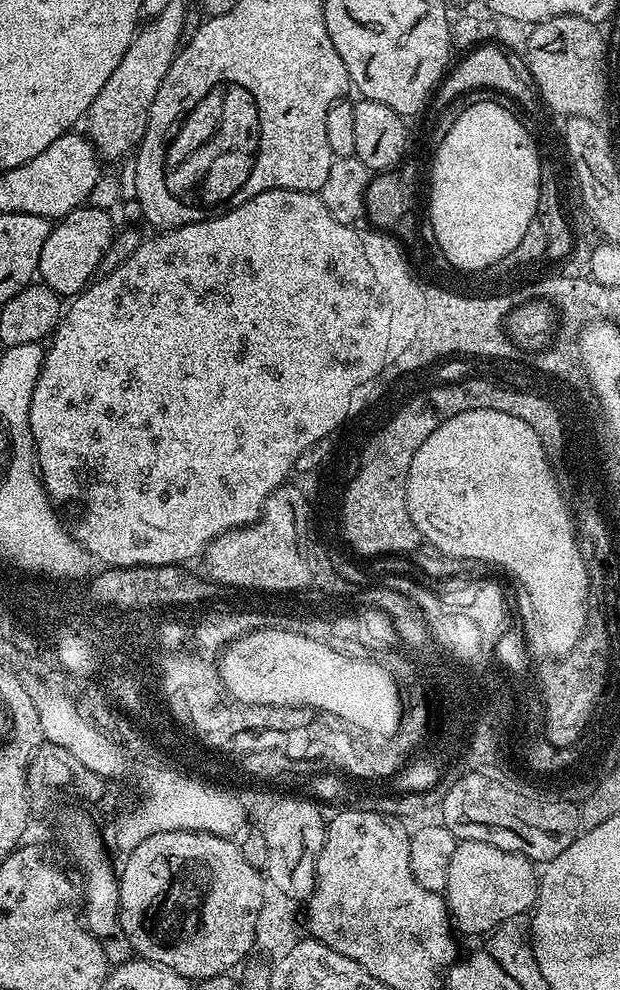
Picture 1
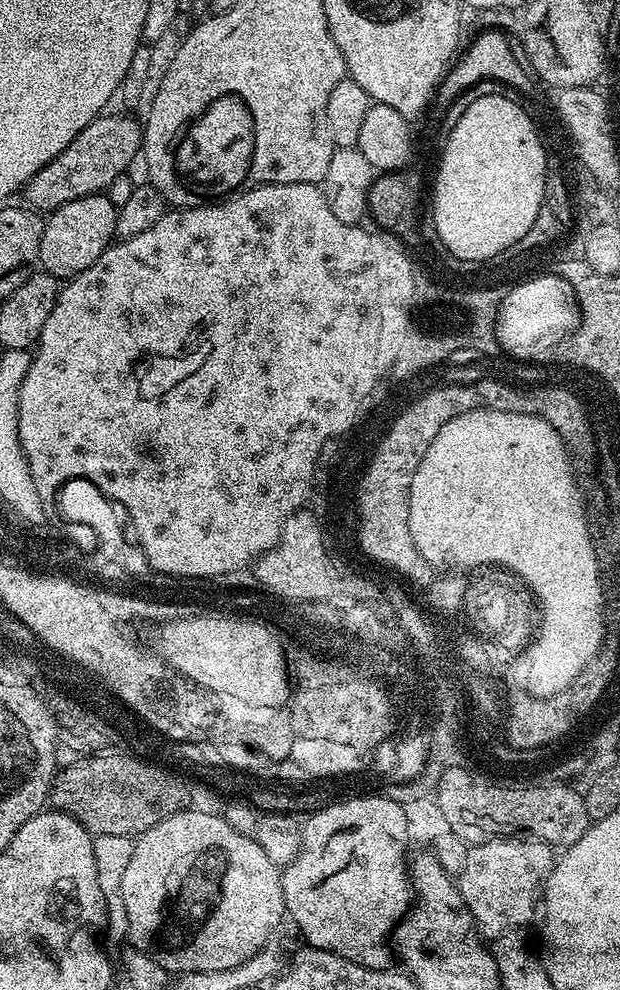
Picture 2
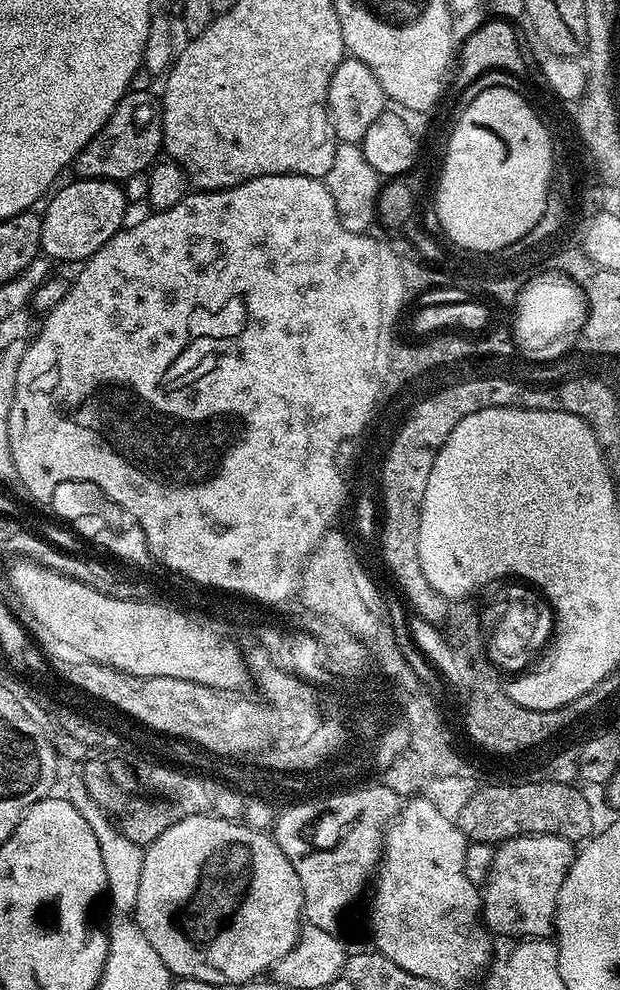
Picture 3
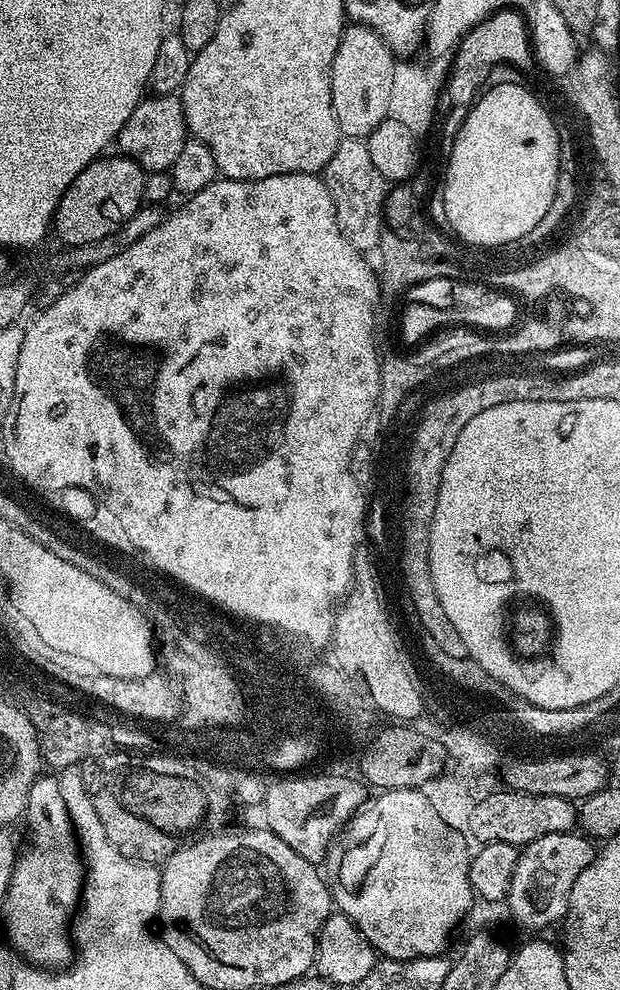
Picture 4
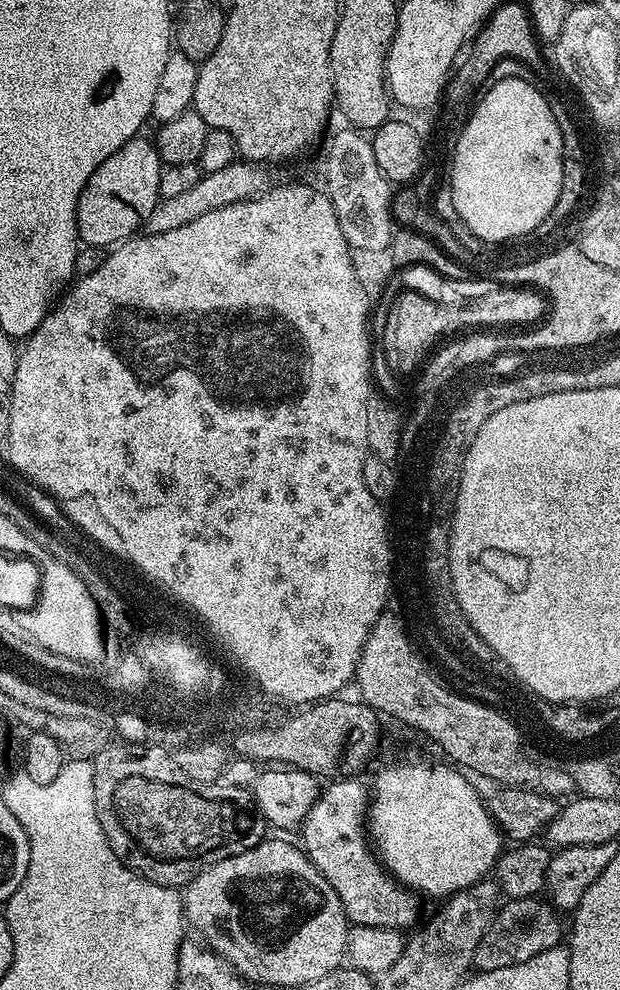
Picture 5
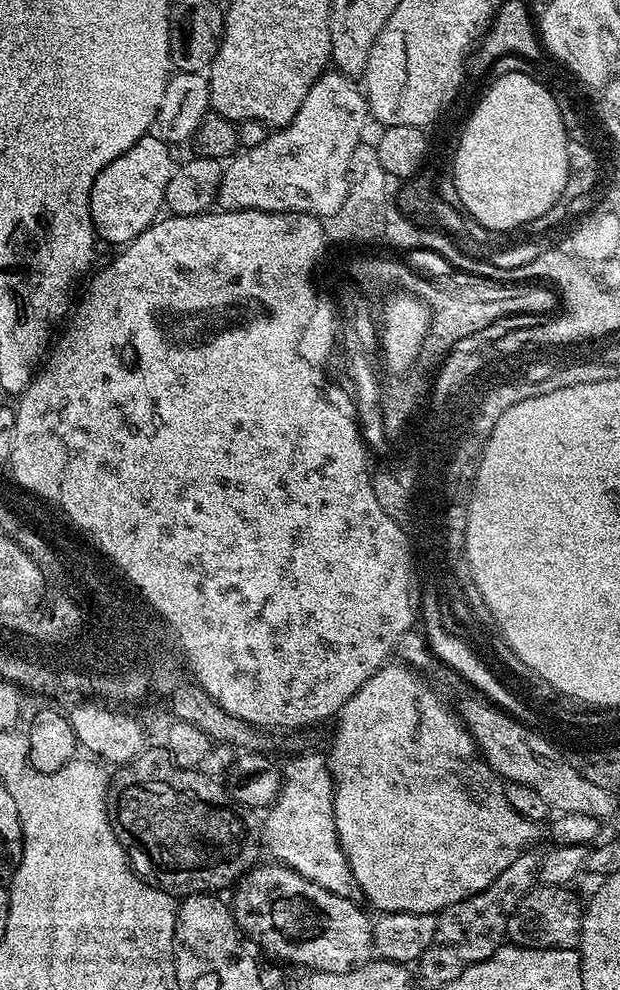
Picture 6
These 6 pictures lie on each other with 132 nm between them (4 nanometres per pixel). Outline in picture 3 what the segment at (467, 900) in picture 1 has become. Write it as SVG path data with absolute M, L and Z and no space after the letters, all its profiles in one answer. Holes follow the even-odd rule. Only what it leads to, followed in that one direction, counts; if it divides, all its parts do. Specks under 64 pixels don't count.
M515 836L513 840L503 841L492 853L492 865L489 868L488 879L482 885L482 920L489 932L500 936L516 936L515 938L548 938L554 932L554 917L556 903L558 902L558 890L562 890L562 882L570 870L572 860L576 857L577 849L573 841L561 836Z

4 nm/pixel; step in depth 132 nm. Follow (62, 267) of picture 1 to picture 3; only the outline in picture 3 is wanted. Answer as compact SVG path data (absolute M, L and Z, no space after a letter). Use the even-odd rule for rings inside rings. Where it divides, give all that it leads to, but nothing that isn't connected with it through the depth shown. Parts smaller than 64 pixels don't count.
M72 178L65 188L59 188L51 193L47 201L48 209L42 212L40 251L52 262L89 260L95 252L102 250L102 246L106 246L106 242L110 242L110 238L114 238L116 232L125 227L124 215L130 211L128 199L124 196L123 187L114 180Z

